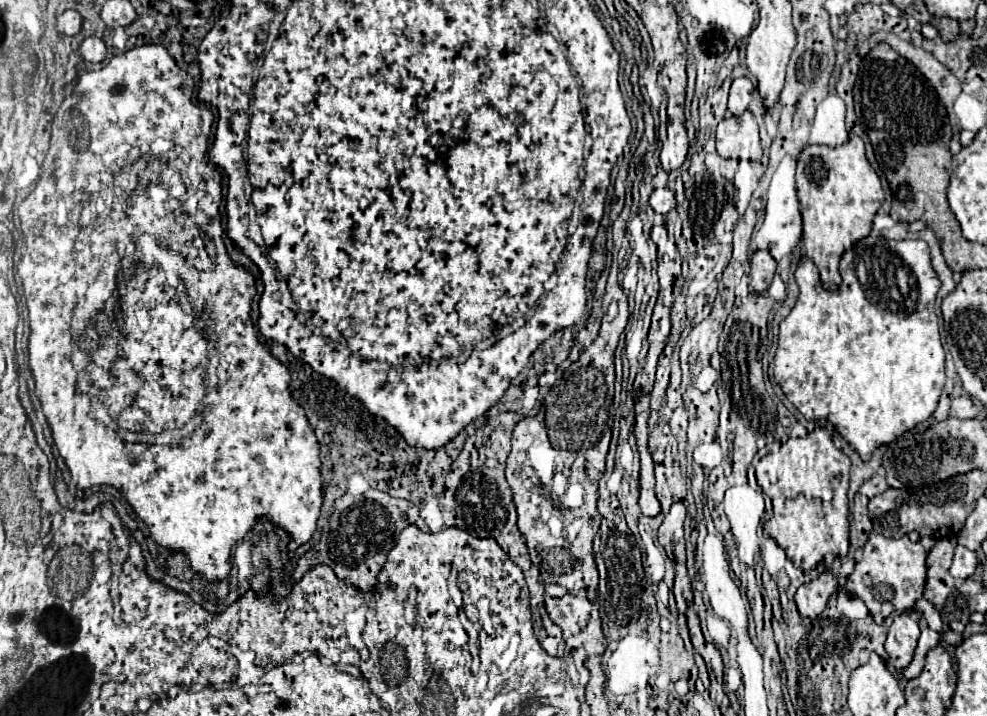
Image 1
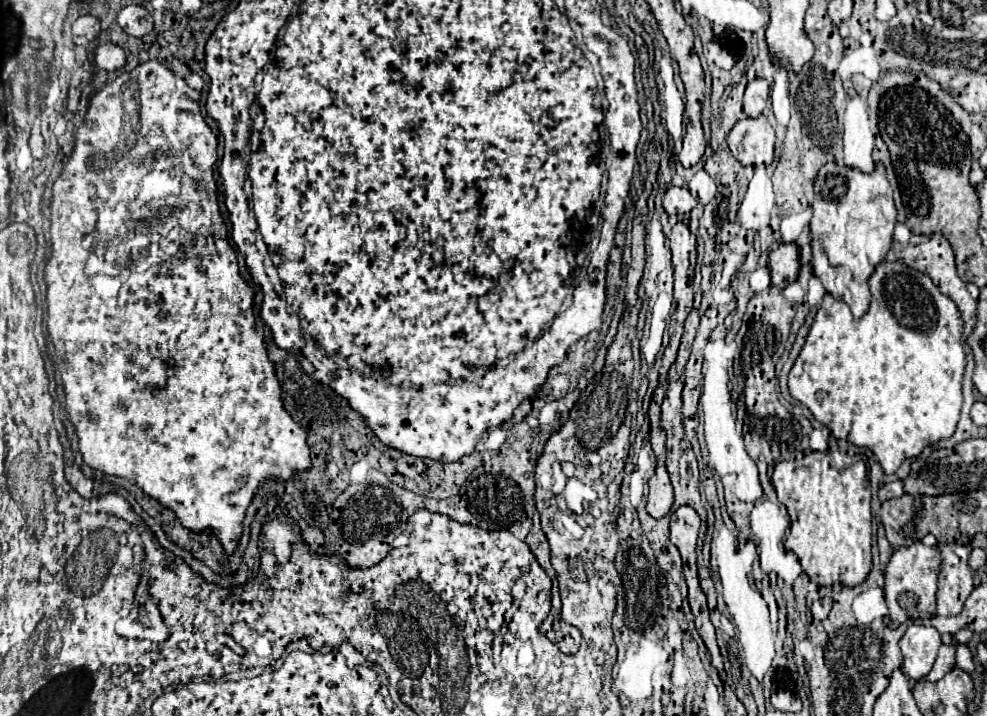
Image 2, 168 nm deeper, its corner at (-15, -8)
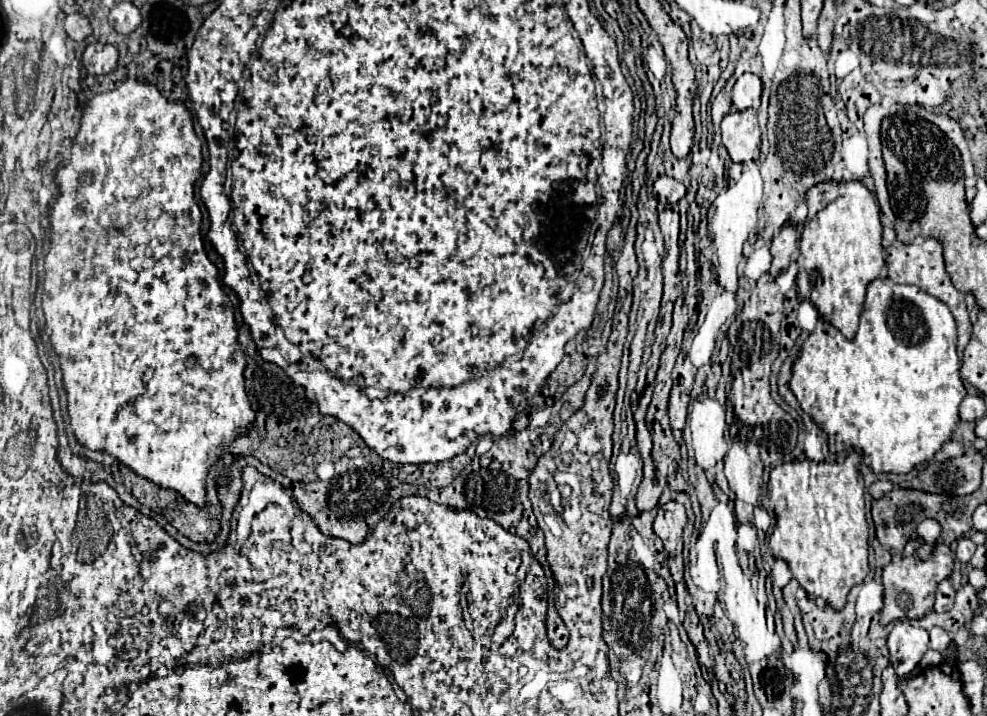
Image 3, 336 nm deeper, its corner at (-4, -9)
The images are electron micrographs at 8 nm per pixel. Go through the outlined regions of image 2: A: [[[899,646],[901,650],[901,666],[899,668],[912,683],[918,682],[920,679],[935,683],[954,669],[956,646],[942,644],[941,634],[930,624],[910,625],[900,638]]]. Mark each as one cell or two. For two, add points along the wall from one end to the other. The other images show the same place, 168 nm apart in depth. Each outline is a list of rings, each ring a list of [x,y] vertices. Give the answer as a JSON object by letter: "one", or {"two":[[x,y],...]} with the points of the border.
{"A":{"two":[[942,644],[938,648],[931,669],[925,675],[925,678]]}}

